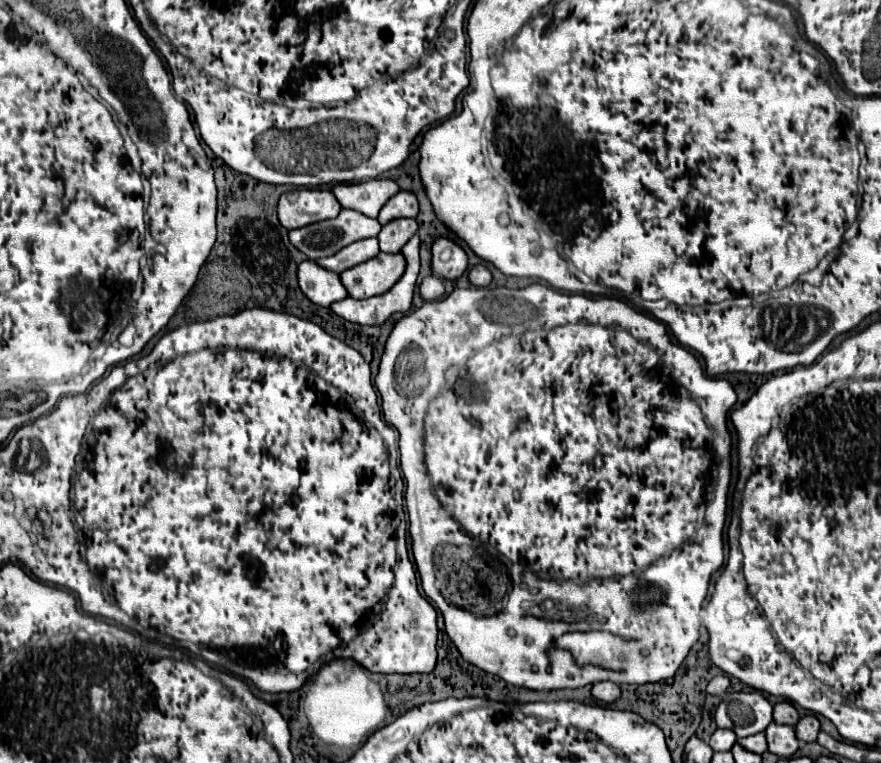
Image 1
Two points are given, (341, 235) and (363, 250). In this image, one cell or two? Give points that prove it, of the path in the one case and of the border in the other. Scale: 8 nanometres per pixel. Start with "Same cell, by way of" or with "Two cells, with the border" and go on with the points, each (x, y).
Two cells, with the border (317, 261), (321, 258), (334, 256), (337, 252), (345, 249), (345, 246), (349, 246), (349, 244), (377, 237)

